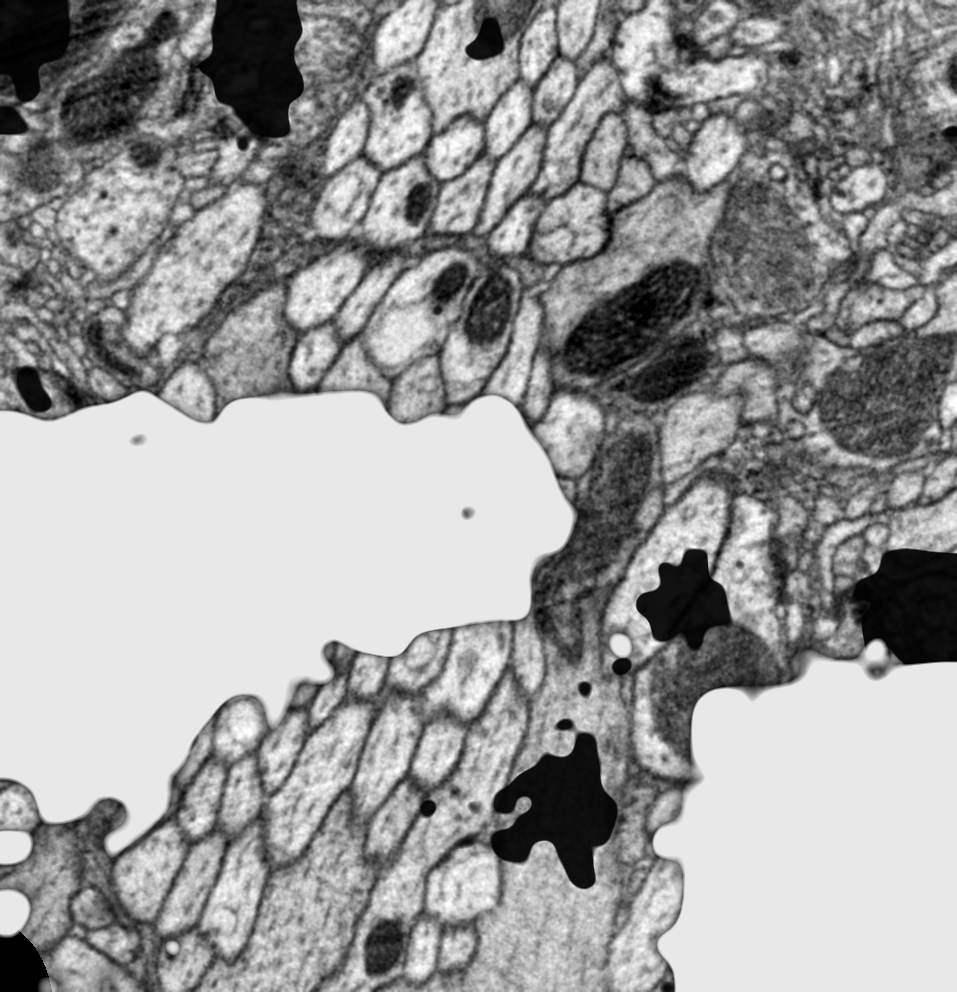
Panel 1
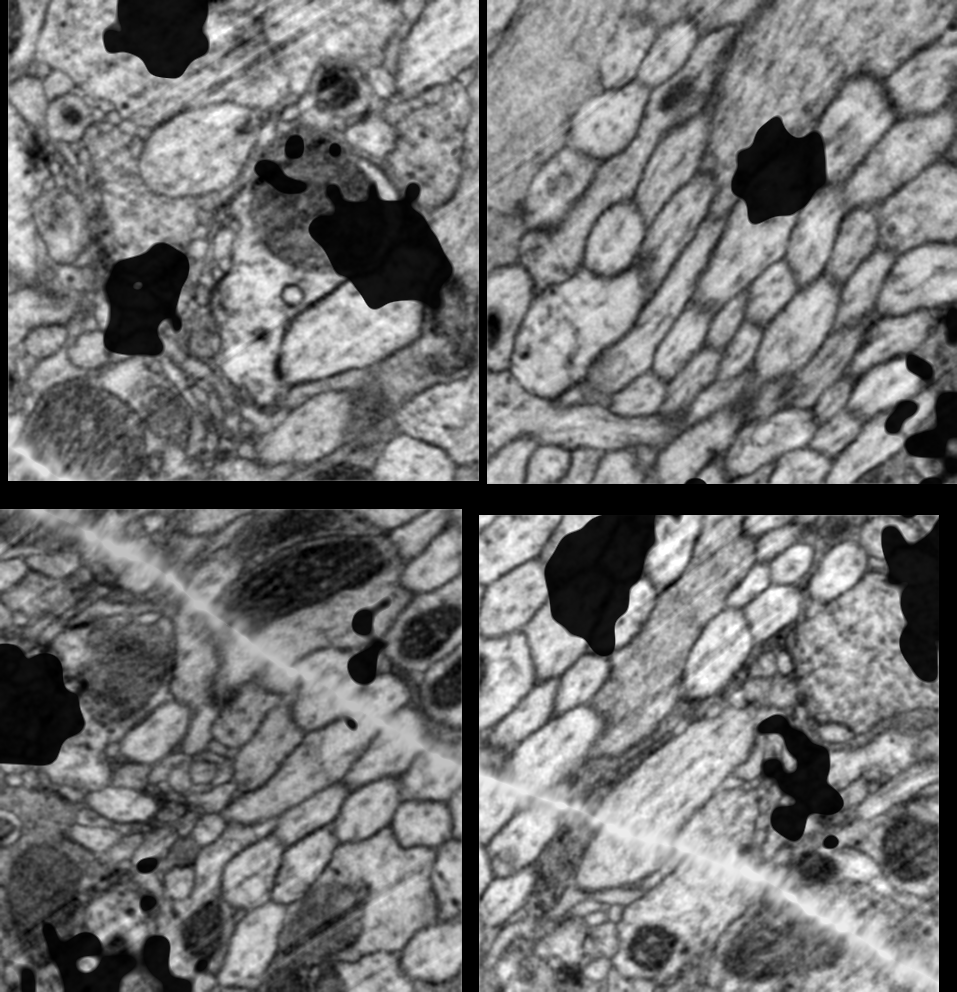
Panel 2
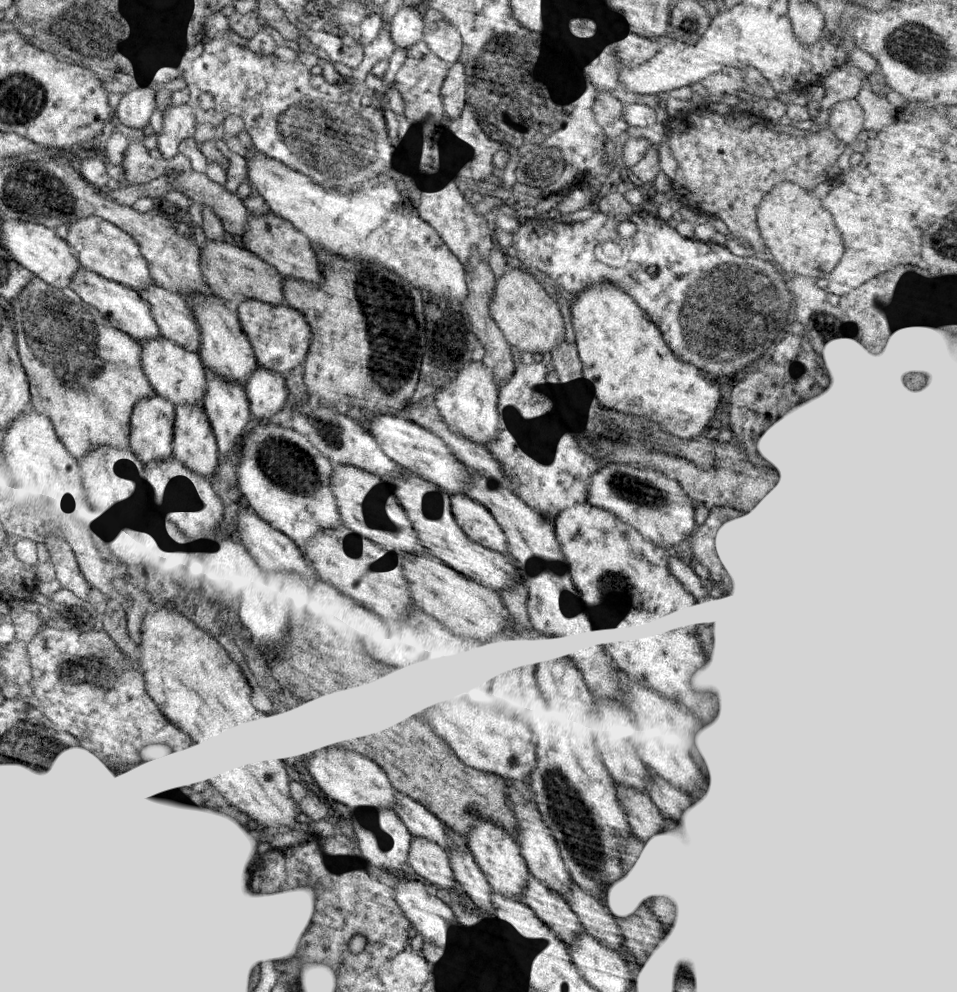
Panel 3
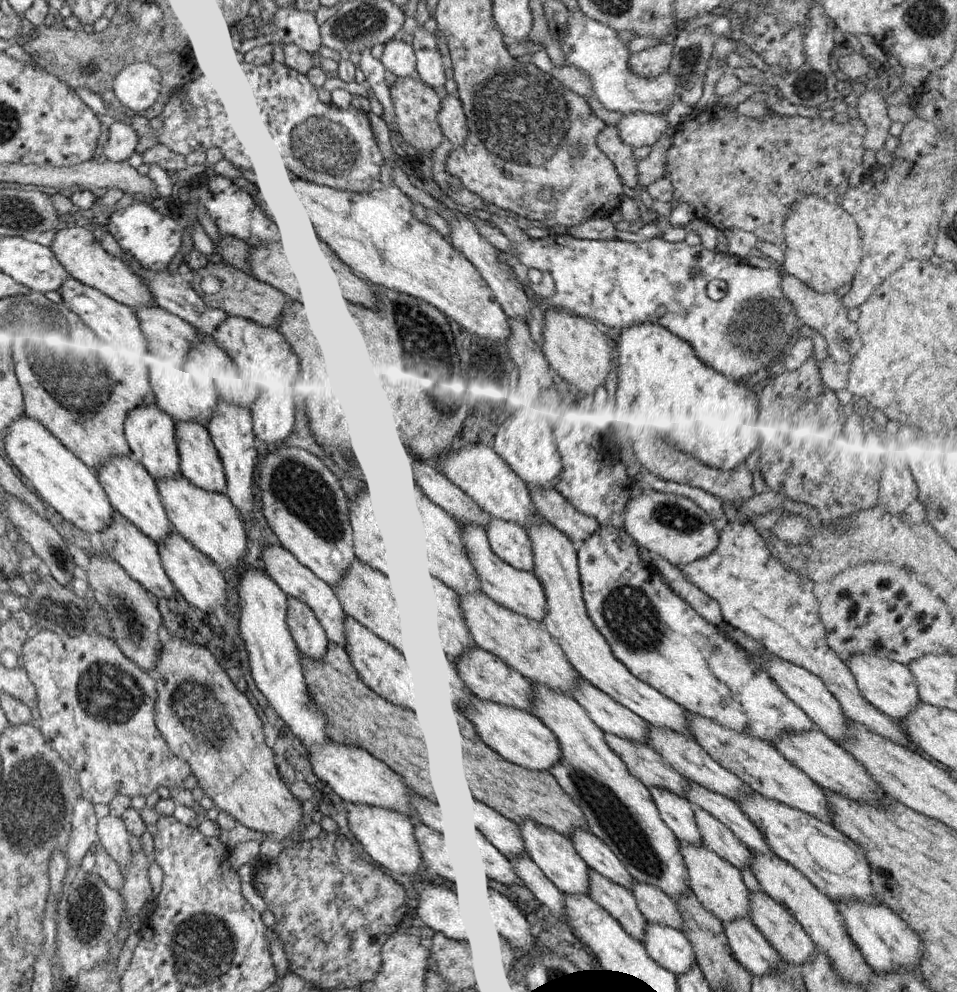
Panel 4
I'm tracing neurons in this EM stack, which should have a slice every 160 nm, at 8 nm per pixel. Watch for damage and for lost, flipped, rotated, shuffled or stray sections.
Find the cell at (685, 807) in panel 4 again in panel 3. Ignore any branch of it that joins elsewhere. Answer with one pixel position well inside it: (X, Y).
(646, 821)

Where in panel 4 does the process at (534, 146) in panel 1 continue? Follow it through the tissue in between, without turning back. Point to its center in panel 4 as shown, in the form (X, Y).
(232, 431)

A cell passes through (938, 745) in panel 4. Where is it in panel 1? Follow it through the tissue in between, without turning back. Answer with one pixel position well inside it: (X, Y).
(423, 947)

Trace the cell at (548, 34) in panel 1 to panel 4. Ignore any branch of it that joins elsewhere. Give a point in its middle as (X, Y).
(113, 320)

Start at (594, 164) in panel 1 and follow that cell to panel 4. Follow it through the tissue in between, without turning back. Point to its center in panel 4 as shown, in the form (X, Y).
(244, 297)

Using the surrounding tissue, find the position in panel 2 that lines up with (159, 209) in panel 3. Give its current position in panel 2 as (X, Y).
(220, 813)

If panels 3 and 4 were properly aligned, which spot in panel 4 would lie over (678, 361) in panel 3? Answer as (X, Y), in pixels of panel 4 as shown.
(708, 378)

